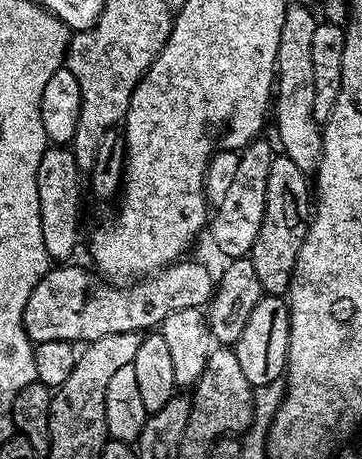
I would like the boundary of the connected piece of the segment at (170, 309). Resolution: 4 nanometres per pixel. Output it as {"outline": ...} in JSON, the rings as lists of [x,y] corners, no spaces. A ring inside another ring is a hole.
{"outline":[[[180,259],[156,273],[119,284],[104,279],[98,272],[86,273],[76,263],[56,264],[48,268],[37,287],[33,287],[29,303],[25,303],[25,331],[35,345],[54,341],[86,343],[105,339],[105,335],[154,330],[167,316],[186,308],[202,310],[215,293],[216,278],[201,262],[187,260]]]}

